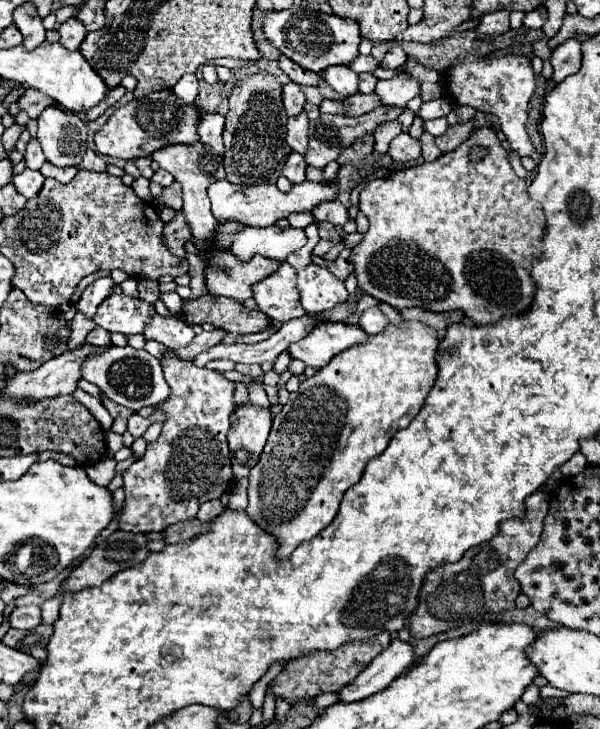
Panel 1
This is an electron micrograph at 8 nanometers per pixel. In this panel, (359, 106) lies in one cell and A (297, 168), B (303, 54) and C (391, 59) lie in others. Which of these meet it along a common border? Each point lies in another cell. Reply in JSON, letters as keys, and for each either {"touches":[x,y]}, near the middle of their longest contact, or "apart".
{"A":"apart","B":"apart","C":"apart"}

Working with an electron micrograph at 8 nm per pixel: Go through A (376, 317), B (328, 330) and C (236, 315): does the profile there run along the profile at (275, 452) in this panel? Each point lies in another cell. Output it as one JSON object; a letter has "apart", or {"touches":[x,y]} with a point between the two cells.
{"A":{"touches":[380,333]},"B":{"touches":[343,351]},"C":"apart"}

